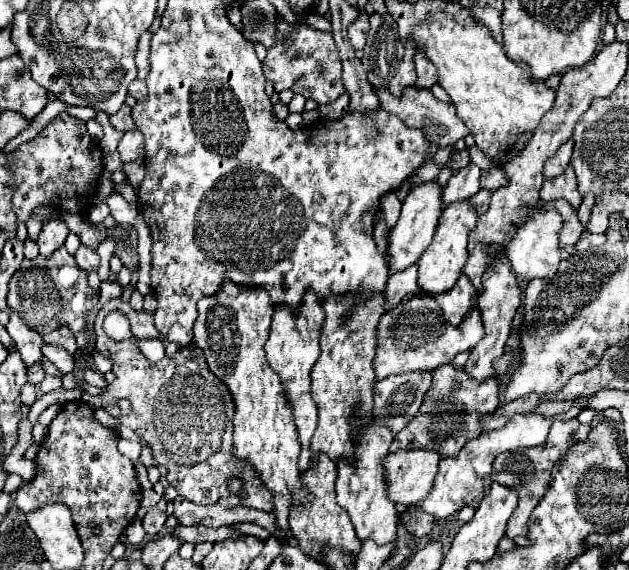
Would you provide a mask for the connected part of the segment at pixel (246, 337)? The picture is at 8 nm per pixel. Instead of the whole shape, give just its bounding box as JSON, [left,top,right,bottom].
[195,284,307,542]

